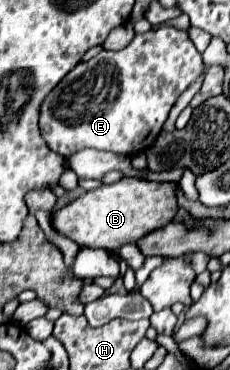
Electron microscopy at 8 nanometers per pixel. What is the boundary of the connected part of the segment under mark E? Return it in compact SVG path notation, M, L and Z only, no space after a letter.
M160 26L146 34L136 34L134 40L118 52L102 50L88 62L74 66L48 94L40 106L40 134L48 148L60 156L70 156L82 148L110 150L116 154L134 154L146 150L160 134L170 108L178 96L202 74L204 62L192 44L188 32L170 26Z

